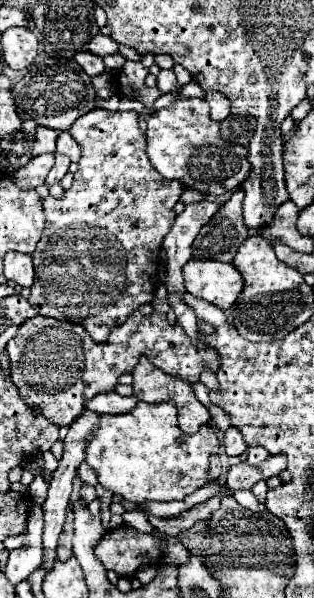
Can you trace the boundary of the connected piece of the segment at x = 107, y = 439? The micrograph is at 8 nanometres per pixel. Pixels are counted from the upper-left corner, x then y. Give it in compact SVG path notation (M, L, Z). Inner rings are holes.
M136 403L136 407L122 415L102 415L98 431L86 439L86 463L96 469L98 483L112 493L122 495L130 503L144 501L174 501L200 489L208 479L210 455L218 453L218 439L210 425L204 425L198 433L186 435L178 427L176 407L172 403Z

